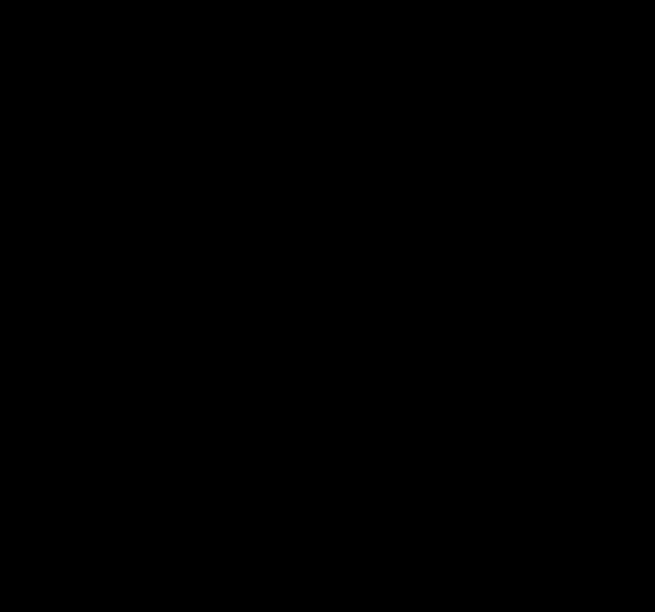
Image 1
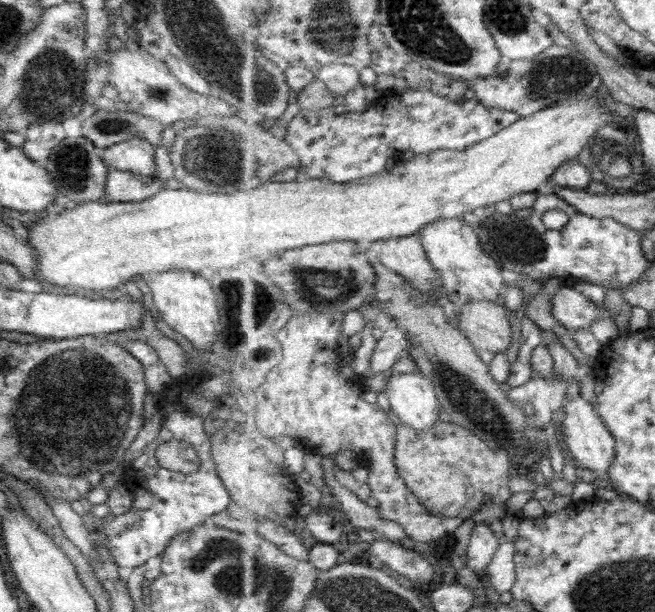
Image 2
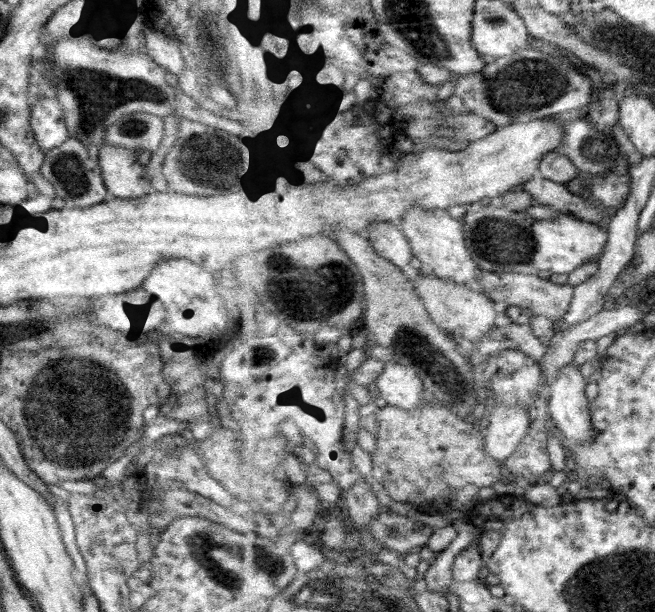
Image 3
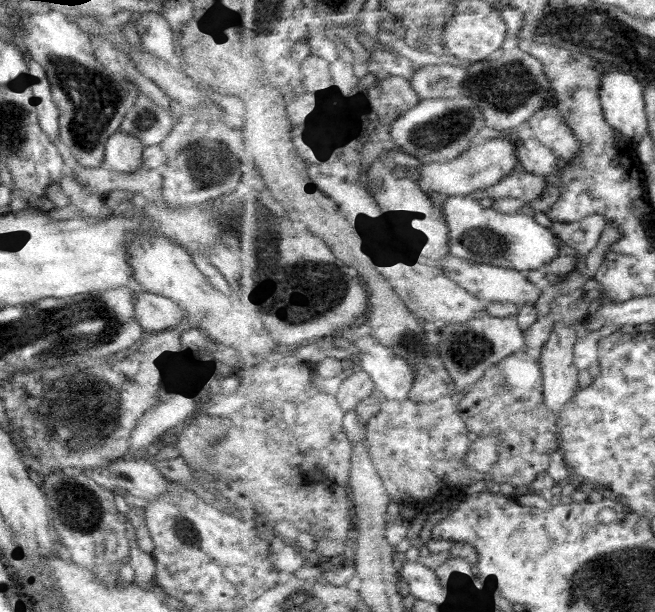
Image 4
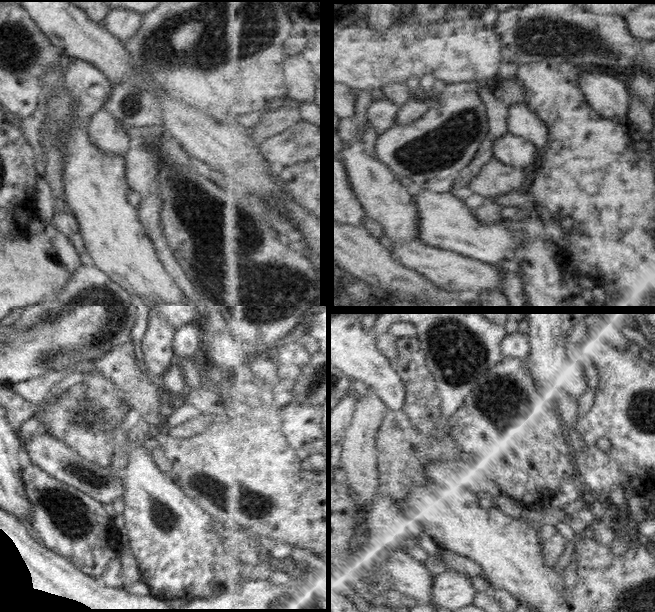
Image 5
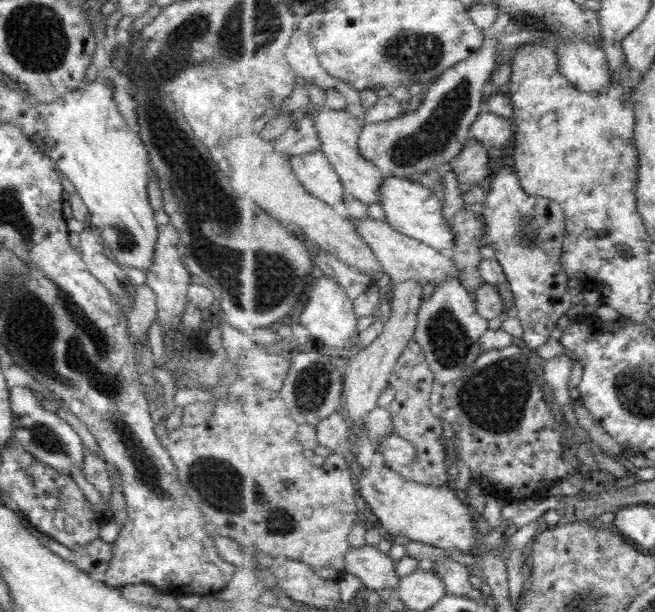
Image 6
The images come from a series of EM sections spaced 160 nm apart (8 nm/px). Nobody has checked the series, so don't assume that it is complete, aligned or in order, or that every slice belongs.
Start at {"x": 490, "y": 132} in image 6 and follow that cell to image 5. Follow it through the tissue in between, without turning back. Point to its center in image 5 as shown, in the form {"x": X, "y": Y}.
{"x": 512, "y": 149}

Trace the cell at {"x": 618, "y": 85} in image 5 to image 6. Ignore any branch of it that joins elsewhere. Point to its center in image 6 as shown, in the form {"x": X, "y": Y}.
{"x": 585, "y": 64}

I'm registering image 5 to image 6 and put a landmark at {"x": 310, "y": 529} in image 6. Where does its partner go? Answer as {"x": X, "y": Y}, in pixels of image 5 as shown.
{"x": 296, "y": 522}

